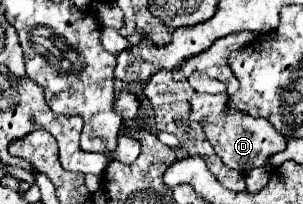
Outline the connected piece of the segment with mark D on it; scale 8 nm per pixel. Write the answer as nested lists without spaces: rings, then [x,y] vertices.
[[[193,93],[189,97],[189,119],[197,121],[203,127],[209,143],[227,167],[245,173],[247,169],[265,167],[269,163],[269,157],[285,151],[287,139],[279,131],[273,131],[271,123],[265,123],[265,119],[249,119],[249,115],[237,115],[237,111],[225,107],[225,99],[227,93]]]

